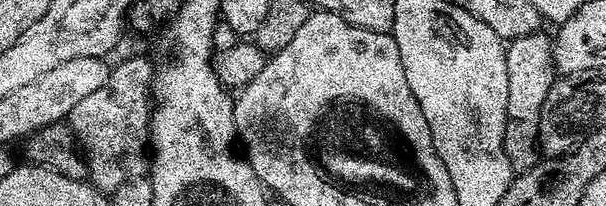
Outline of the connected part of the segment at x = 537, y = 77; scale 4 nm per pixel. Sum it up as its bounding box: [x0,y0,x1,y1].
[504,32,556,172]

